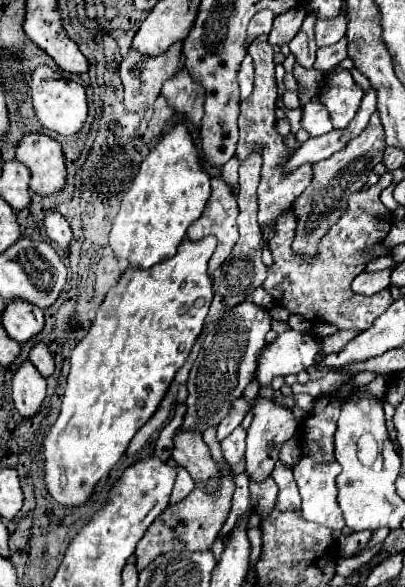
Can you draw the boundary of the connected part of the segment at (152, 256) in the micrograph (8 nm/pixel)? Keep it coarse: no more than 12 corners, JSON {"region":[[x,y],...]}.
{"region":[[184,126],[140,164],[110,232],[130,268],[178,252],[210,196]]}

